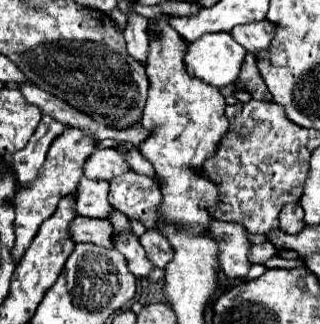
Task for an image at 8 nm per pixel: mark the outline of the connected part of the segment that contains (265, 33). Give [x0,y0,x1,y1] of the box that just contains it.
[231,21,277,53]

